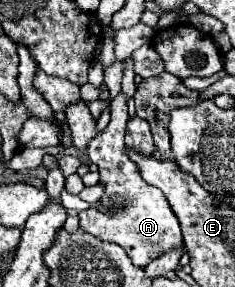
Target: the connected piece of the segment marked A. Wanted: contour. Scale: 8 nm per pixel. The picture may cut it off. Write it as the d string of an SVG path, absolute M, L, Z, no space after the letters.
M119 93L111 101L109 109L111 109L109 125L107 125L107 129L103 133L99 133L89 143L87 153L89 153L91 163L95 163L99 167L101 183L105 187L105 195L101 197L101 203L111 207L107 203L107 195L123 195L127 199L127 207L125 207L125 211L115 211L113 215L99 213L97 209L81 211L79 213L81 223L79 225L87 233L91 233L91 235L95 235L95 237L99 237L103 241L113 241L113 243L121 245L135 265L145 267L147 263L157 259L163 251L169 251L171 247L183 245L181 227L179 227L179 221L177 221L175 213L171 211L165 195L157 187L145 183L143 177L137 171L137 167L133 163L129 163L127 155L123 155L123 147L125 147L123 135L125 135L125 125L127 125L127 119L129 119L127 97L123 93Z

